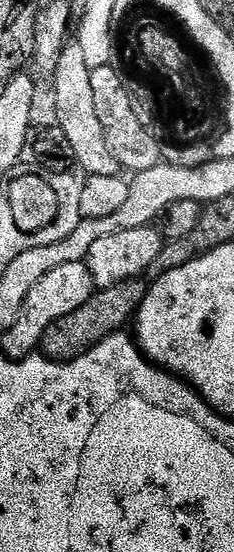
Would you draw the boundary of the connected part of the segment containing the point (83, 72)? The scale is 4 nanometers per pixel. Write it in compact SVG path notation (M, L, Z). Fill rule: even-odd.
M69 42L62 50L59 64L53 78L55 90L55 106L58 112L56 127L67 134L74 151L76 167L82 168L82 173L90 176L107 174L118 175L119 165L115 154L107 146L107 138L103 134L103 126L99 126L99 114L95 114L95 98L91 98L91 70L87 66L87 58L83 58L81 45Z

